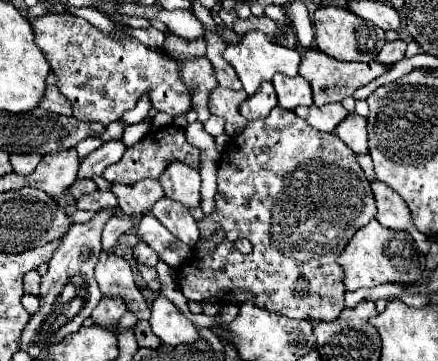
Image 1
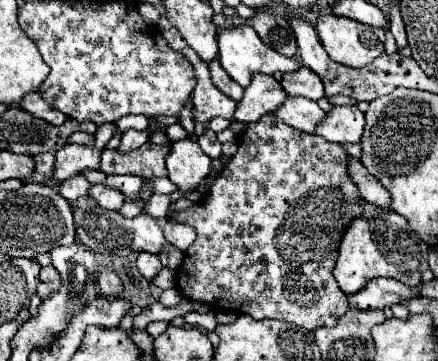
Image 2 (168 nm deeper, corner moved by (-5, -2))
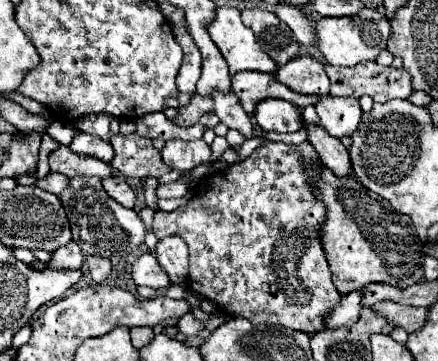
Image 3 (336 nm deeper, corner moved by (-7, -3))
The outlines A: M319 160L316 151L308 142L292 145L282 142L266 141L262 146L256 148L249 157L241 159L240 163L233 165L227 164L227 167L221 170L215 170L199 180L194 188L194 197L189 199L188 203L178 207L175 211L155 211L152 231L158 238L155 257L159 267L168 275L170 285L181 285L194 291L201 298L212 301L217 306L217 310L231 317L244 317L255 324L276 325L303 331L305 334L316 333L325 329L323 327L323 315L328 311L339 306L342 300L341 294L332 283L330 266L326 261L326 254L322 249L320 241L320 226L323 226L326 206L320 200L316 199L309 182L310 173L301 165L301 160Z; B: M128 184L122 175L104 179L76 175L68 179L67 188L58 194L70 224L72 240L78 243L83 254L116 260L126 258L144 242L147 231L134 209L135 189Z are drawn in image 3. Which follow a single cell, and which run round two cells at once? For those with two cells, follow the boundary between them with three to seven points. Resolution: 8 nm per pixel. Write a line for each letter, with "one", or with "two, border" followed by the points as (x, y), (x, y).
A: two, border (158, 240), (166, 236), (178, 235), (185, 242), (188, 252), (186, 286)
B: two, border (103, 179), (100, 182), (102, 188), (110, 196), (121, 204), (133, 208)

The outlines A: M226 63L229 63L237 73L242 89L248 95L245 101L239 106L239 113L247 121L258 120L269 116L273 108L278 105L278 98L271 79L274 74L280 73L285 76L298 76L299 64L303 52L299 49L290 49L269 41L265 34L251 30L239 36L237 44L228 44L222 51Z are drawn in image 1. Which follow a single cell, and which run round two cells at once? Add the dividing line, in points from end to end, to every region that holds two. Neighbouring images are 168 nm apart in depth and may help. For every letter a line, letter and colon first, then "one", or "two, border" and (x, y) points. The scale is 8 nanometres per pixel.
A: two, border (270, 81), (264, 79), (258, 85), (258, 88), (248, 96)

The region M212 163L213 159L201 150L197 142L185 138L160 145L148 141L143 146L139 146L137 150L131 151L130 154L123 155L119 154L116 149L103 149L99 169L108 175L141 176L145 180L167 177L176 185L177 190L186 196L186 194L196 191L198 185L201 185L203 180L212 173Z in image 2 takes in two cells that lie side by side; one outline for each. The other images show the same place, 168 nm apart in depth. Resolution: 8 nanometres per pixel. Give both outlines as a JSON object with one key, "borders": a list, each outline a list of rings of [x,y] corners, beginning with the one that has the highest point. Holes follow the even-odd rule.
{"borders":[[[[185,138],[171,142],[171,151],[166,158],[167,178],[186,196],[196,191],[212,173],[212,163],[213,159],[194,140]]],[[[150,141],[130,154],[103,149],[99,169],[108,175],[141,176],[145,180],[167,177],[166,158],[170,151],[171,142],[158,145]]]]}

